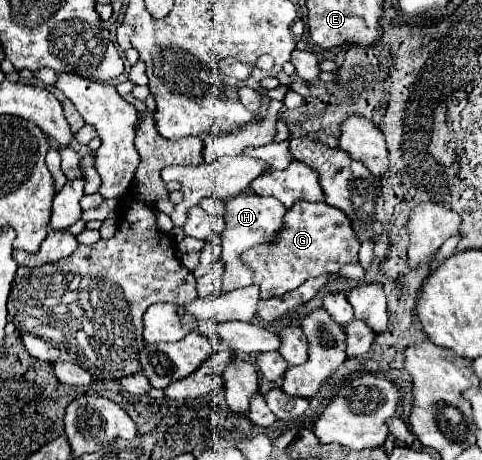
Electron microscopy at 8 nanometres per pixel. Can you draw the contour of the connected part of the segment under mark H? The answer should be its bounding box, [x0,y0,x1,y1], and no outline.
[222,194,286,292]

